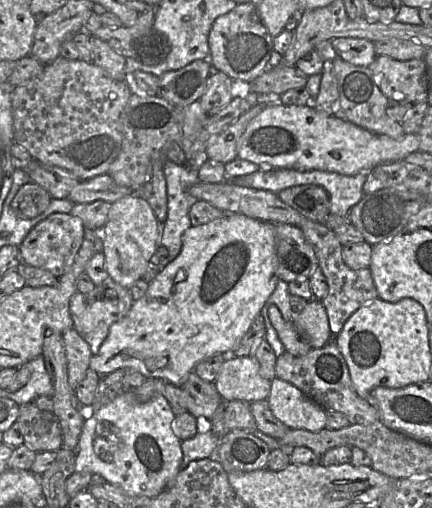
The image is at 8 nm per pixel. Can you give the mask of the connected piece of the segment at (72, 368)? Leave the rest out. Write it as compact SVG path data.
M74 328L64 331L62 338L67 361L68 383L75 390L89 369L92 353L89 345Z

